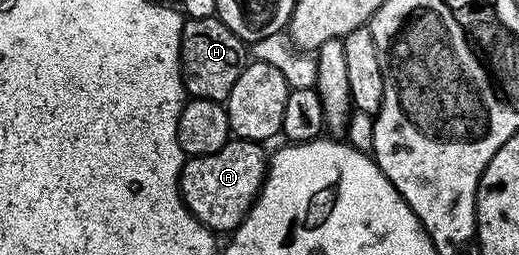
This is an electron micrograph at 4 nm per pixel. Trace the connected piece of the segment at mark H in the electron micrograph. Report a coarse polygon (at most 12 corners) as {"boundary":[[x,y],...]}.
{"boundary":[[186,18],[186,96],[224,103],[247,44],[222,19]]}

